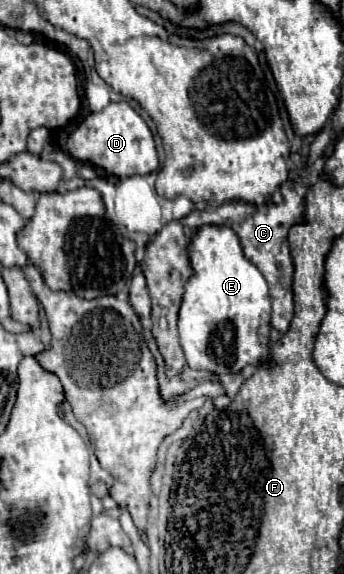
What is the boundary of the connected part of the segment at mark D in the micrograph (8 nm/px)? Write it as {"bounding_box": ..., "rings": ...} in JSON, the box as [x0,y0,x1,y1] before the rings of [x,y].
{"bounding_box":[67,104,159,178],"rings":[[[109,104],[103,112],[89,114],[79,128],[69,136],[67,150],[75,160],[101,166],[117,178],[129,178],[133,174],[151,174],[159,168],[159,158],[153,142],[153,134],[145,120],[127,104]]]}

